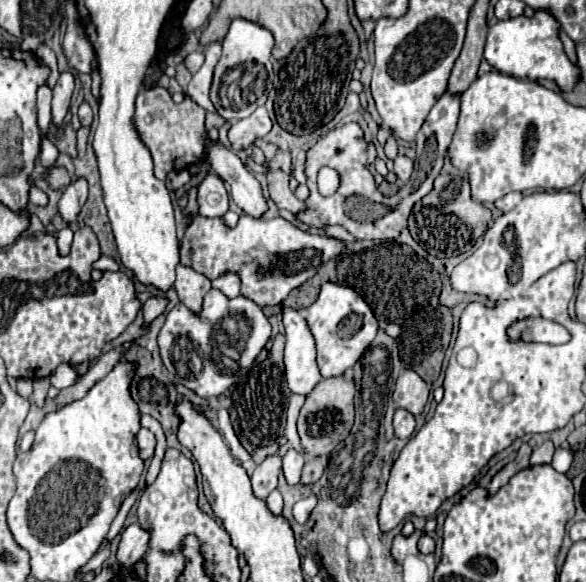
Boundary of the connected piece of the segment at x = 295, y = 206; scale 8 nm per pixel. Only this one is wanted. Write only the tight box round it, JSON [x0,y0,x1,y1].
[268,170,308,214]

